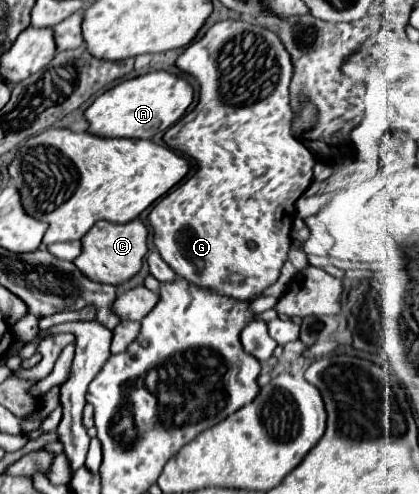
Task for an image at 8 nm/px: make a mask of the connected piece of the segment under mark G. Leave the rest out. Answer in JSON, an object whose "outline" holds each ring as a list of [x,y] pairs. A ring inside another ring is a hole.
{"outline":[[[221,20],[217,24],[213,24],[203,38],[195,40],[193,44],[189,44],[177,58],[177,68],[185,74],[191,74],[201,90],[199,90],[199,104],[187,112],[179,122],[175,122],[163,136],[165,144],[171,150],[183,150],[183,154],[187,158],[193,160],[193,164],[197,166],[193,176],[185,180],[185,184],[175,186],[163,200],[157,200],[157,204],[153,206],[151,214],[149,214],[149,224],[155,230],[155,246],[161,252],[161,258],[165,258],[165,262],[169,262],[169,266],[183,276],[185,280],[197,284],[197,286],[205,286],[205,288],[213,288],[215,292],[221,292],[225,296],[233,296],[239,300],[249,300],[253,296],[259,296],[265,288],[269,288],[271,284],[277,282],[283,262],[287,260],[287,252],[291,246],[291,222],[295,218],[295,202],[297,198],[309,188],[309,184],[313,182],[313,156],[309,154],[309,150],[301,144],[301,140],[295,140],[295,136],[291,134],[291,106],[289,106],[289,84],[293,78],[293,60],[291,54],[285,50],[281,38],[269,30],[267,26],[259,26],[259,24],[249,24],[249,22],[241,22],[241,20]]]}

